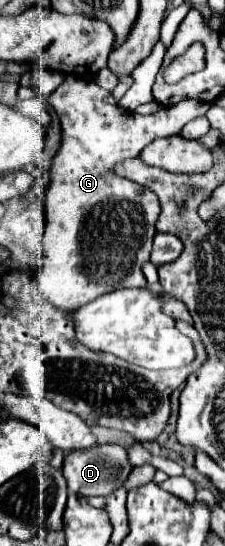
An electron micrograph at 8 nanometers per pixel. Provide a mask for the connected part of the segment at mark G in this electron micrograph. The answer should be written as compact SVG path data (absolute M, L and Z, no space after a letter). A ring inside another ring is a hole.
M65 76L63 84L49 96L49 104L61 118L63 126L63 144L57 152L51 166L51 184L47 188L47 228L45 228L45 266L37 274L37 286L49 304L59 310L77 310L83 304L99 298L101 294L119 290L119 288L143 288L147 280L143 276L143 264L149 260L151 244L155 236L155 222L159 216L159 200L141 184L133 180L113 176L109 168L121 162L123 158L135 158L139 152L151 144L157 136L179 134L181 128L197 116L203 116L209 110L209 104L199 100L183 100L175 106L165 106L155 114L141 116L129 112L117 104L107 104L109 92L85 76Z

